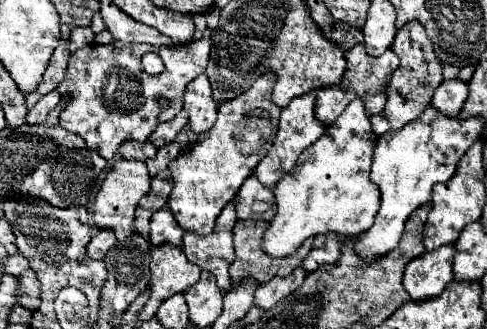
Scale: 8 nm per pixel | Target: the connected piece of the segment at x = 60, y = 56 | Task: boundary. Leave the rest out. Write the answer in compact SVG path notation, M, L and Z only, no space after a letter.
M63 39L63 41L57 45L57 49L55 49L53 55L51 55L51 61L49 61L49 67L47 67L47 71L45 71L45 75L43 75L41 85L39 85L29 97L25 97L27 109L31 109L43 95L47 95L47 93L51 93L53 89L57 89L57 85L63 81L65 69L67 69L67 61L69 61L69 53L71 53L67 41L69 40Z

